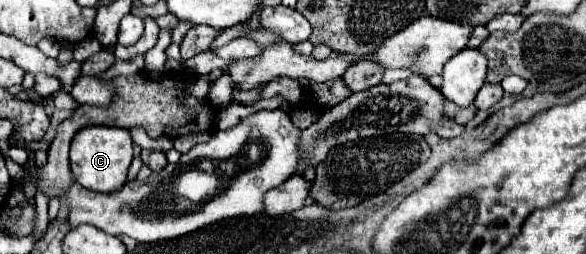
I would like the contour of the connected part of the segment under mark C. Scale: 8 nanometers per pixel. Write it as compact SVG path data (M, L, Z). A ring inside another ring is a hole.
M87 126L71 142L71 172L75 182L93 192L115 192L127 182L127 170L133 160L133 140L129 130L115 130L115 126Z

